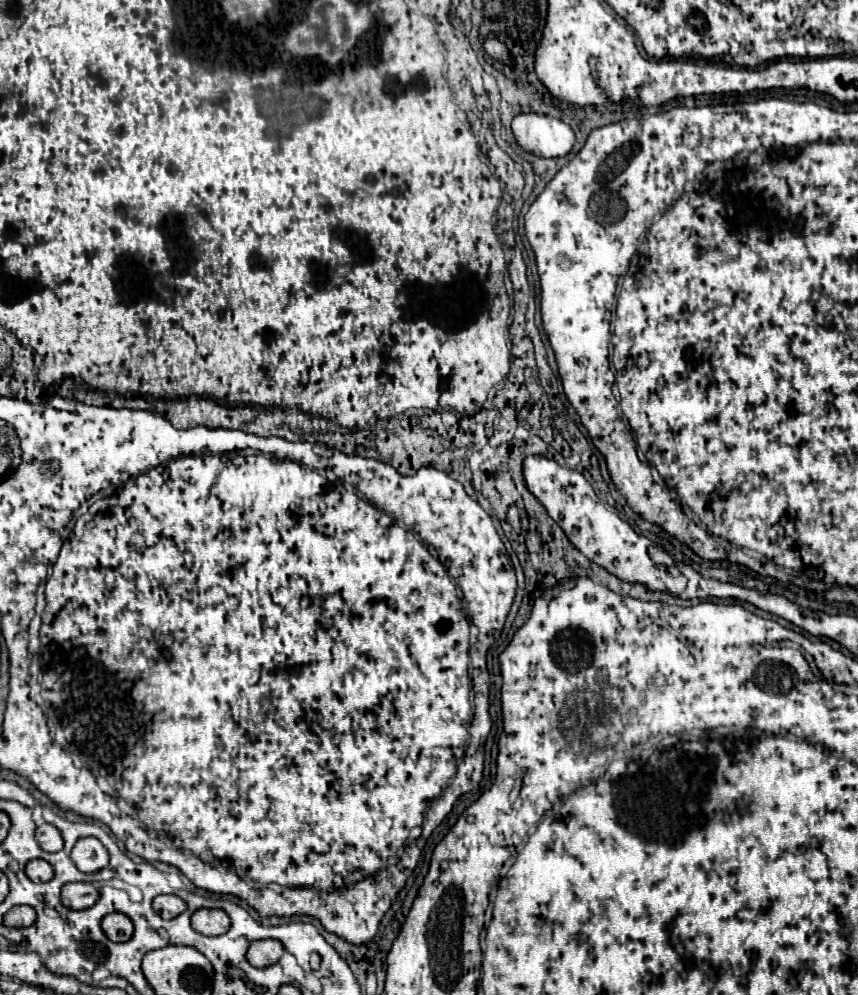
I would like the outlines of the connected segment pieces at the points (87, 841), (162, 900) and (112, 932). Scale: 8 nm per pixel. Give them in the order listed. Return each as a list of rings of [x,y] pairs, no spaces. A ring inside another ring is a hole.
[[[80,838],[72,848],[72,860],[80,872],[98,872],[108,866],[108,852],[98,838]]]
[[[162,894],[162,896],[156,896],[154,902],[152,902],[152,908],[164,918],[164,920],[170,920],[170,918],[176,918],[178,914],[186,912],[186,902],[176,896],[176,894]]]
[[[112,912],[102,918],[102,930],[112,942],[128,942],[134,934],[134,924],[126,914]]]

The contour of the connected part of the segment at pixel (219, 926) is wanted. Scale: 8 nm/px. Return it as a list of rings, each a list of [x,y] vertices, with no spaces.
[[[200,908],[192,914],[192,928],[206,936],[220,936],[230,930],[230,918],[220,908]]]

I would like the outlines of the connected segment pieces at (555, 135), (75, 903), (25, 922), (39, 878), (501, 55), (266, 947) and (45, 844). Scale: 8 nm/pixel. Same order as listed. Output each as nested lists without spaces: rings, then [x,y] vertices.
[[[518,114],[512,120],[512,130],[518,144],[536,156],[566,156],[574,146],[572,128],[560,118],[546,114]]]
[[[70,882],[62,888],[62,902],[72,910],[84,910],[98,902],[100,892],[90,882]]]
[[[14,906],[4,916],[4,924],[10,926],[10,928],[32,926],[34,922],[36,922],[36,910],[32,910],[32,906]]]
[[[30,860],[26,864],[26,874],[32,882],[48,882],[54,878],[54,870],[46,860]]]
[[[488,38],[484,42],[484,48],[486,52],[494,58],[494,60],[500,60],[500,62],[510,62],[510,52],[506,48],[506,44],[502,40],[496,40],[496,38]]]
[[[256,940],[248,948],[248,962],[256,968],[264,968],[276,964],[284,954],[284,946],[280,940]]]
[[[44,822],[42,826],[36,828],[36,840],[38,840],[40,848],[46,852],[58,852],[64,848],[64,840],[62,840],[60,830],[48,822]]]

